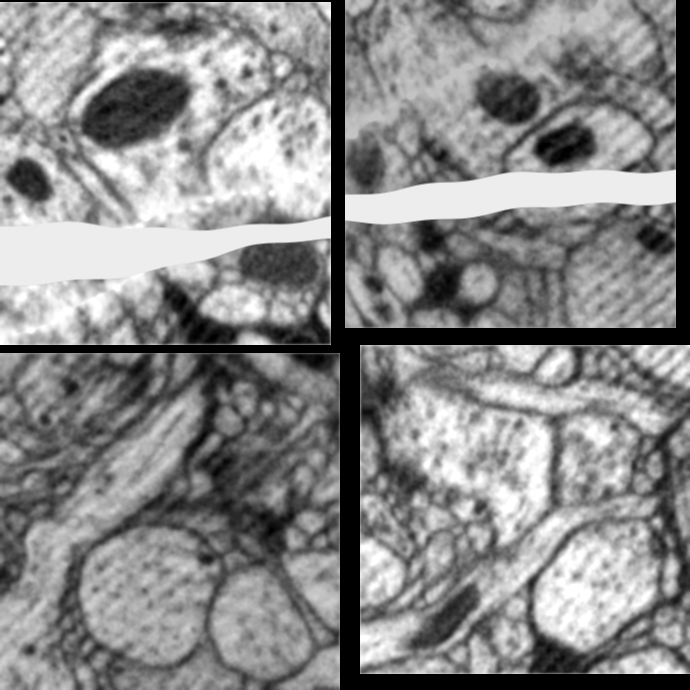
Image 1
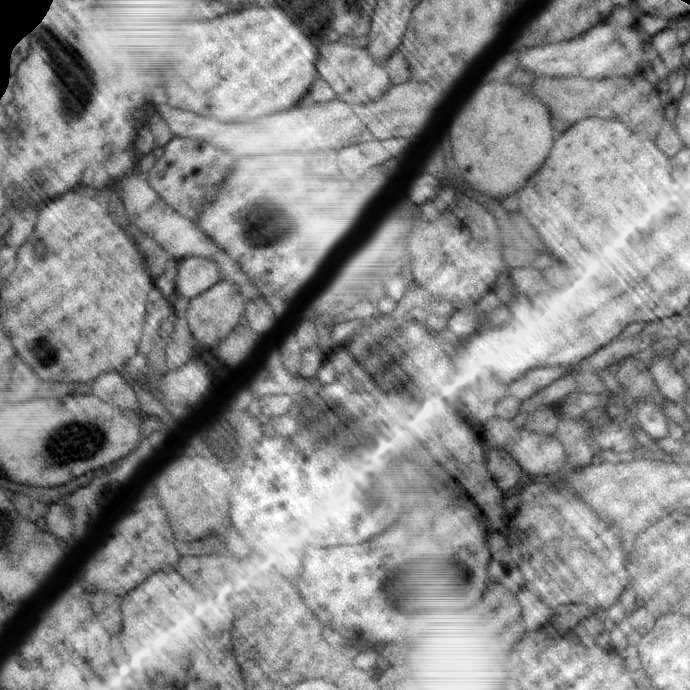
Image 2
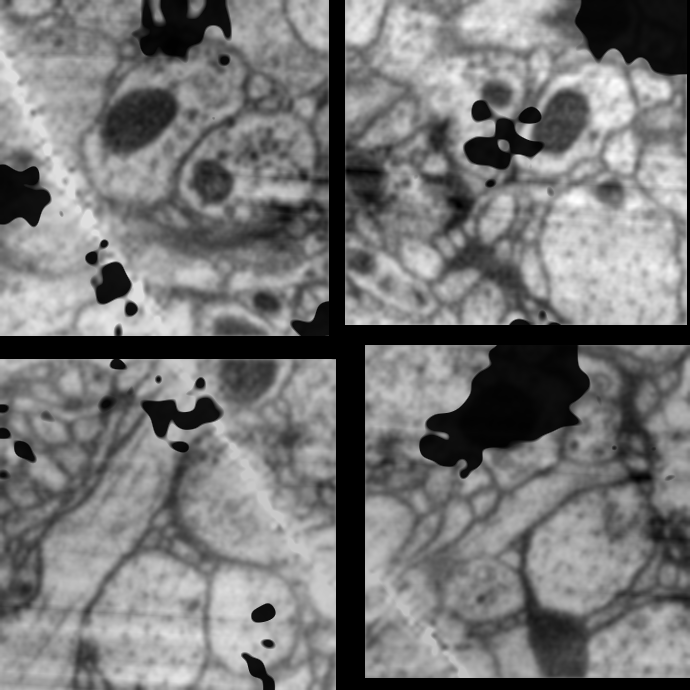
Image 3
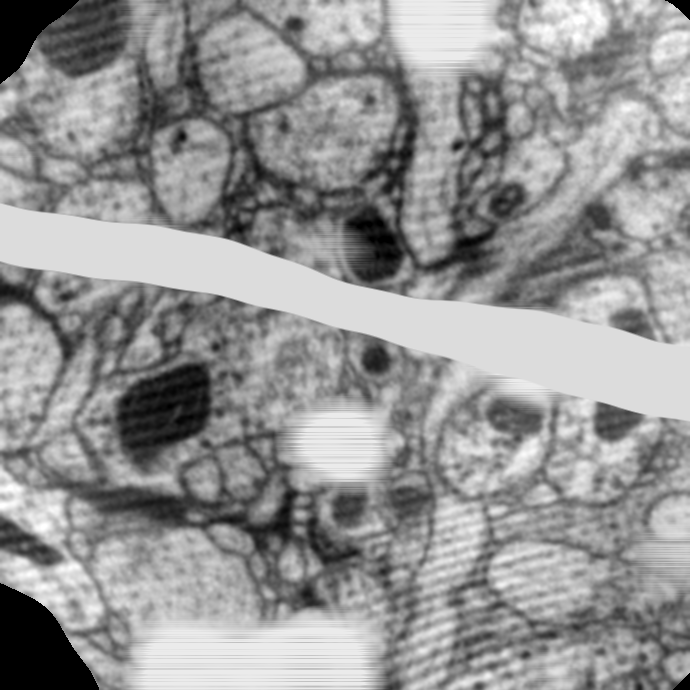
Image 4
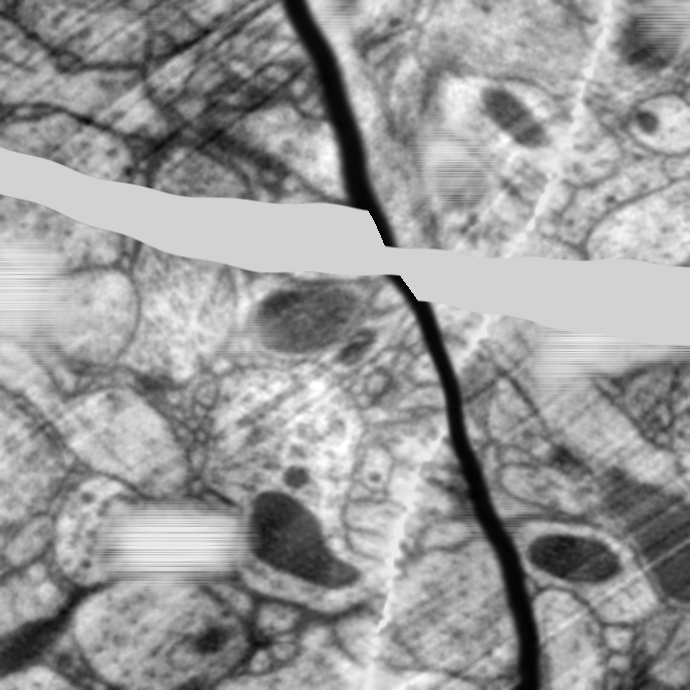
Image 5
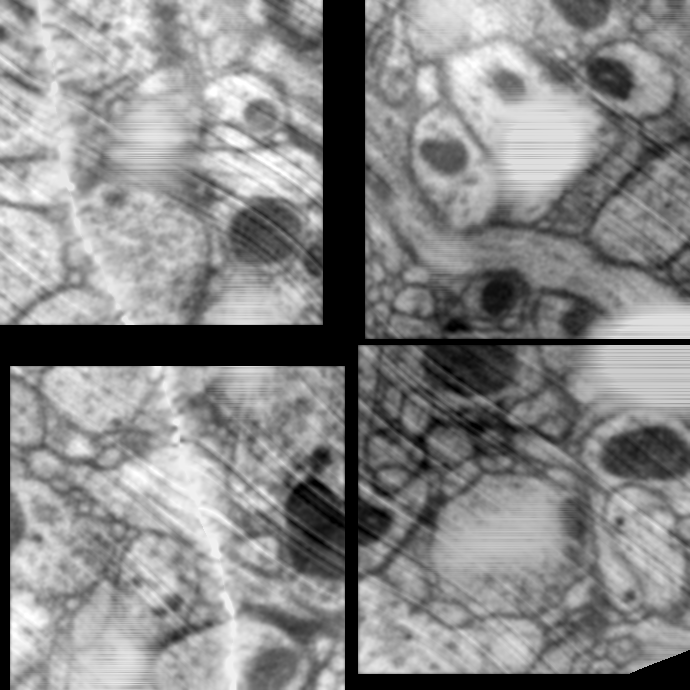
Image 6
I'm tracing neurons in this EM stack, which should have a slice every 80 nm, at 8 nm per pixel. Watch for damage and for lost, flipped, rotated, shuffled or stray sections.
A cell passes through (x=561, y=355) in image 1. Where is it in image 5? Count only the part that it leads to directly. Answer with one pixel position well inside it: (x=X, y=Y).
(x=374, y=545)

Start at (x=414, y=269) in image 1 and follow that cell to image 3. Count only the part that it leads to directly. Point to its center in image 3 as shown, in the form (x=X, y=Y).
(x=417, y=255)

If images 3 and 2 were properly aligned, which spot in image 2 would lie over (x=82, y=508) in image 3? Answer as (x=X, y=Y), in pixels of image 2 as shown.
(x=638, y=313)

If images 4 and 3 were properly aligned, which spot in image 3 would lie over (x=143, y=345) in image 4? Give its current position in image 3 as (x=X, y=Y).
(x=474, y=484)

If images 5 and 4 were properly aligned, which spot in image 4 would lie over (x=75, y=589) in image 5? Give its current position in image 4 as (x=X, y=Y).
(x=34, y=286)

